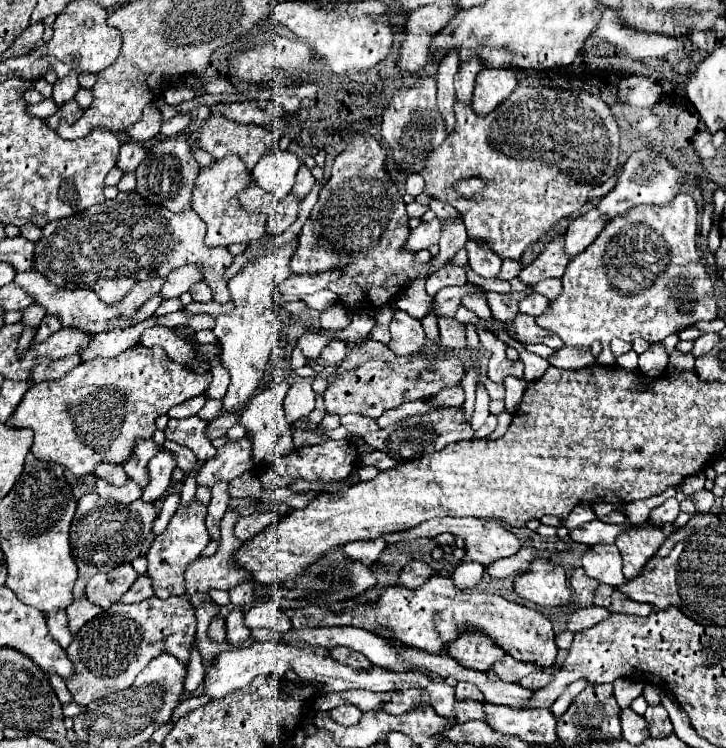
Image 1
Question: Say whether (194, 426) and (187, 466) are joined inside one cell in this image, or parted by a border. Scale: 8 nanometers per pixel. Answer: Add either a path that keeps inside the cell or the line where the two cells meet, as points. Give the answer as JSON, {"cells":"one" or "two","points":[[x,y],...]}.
{"cells":"two","points":[[167,440],[174,442],[174,444],[183,446],[184,448],[189,448],[197,456],[198,460]]}

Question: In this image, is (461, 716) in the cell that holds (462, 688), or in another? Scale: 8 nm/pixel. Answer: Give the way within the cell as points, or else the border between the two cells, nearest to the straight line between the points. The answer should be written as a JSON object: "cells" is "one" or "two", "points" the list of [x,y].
{"cells":"two","points":[[456,702],[483,699]]}

